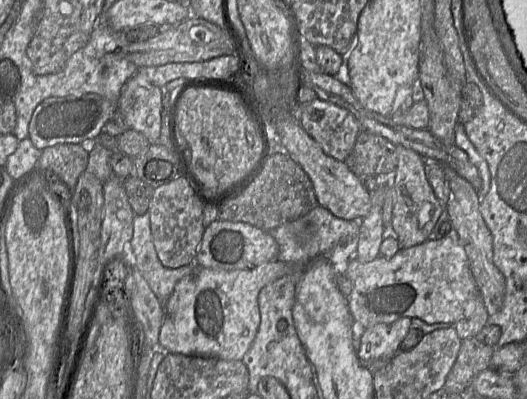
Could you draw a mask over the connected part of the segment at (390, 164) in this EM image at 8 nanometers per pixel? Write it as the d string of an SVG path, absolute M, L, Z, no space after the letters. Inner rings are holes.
M362 129L344 163L356 176L392 173L397 166L396 146L380 135Z

